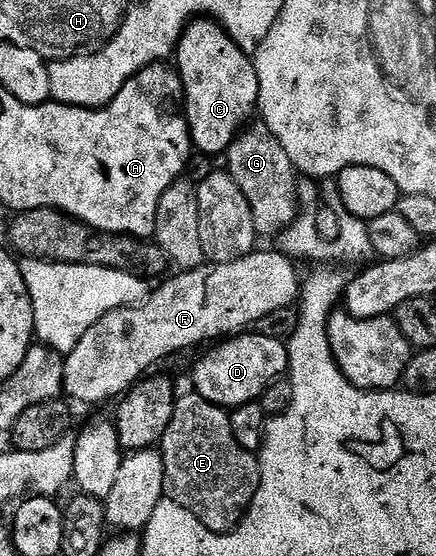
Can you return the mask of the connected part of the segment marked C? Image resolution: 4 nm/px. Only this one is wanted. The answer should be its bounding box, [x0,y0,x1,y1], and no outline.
[174,17,260,156]

